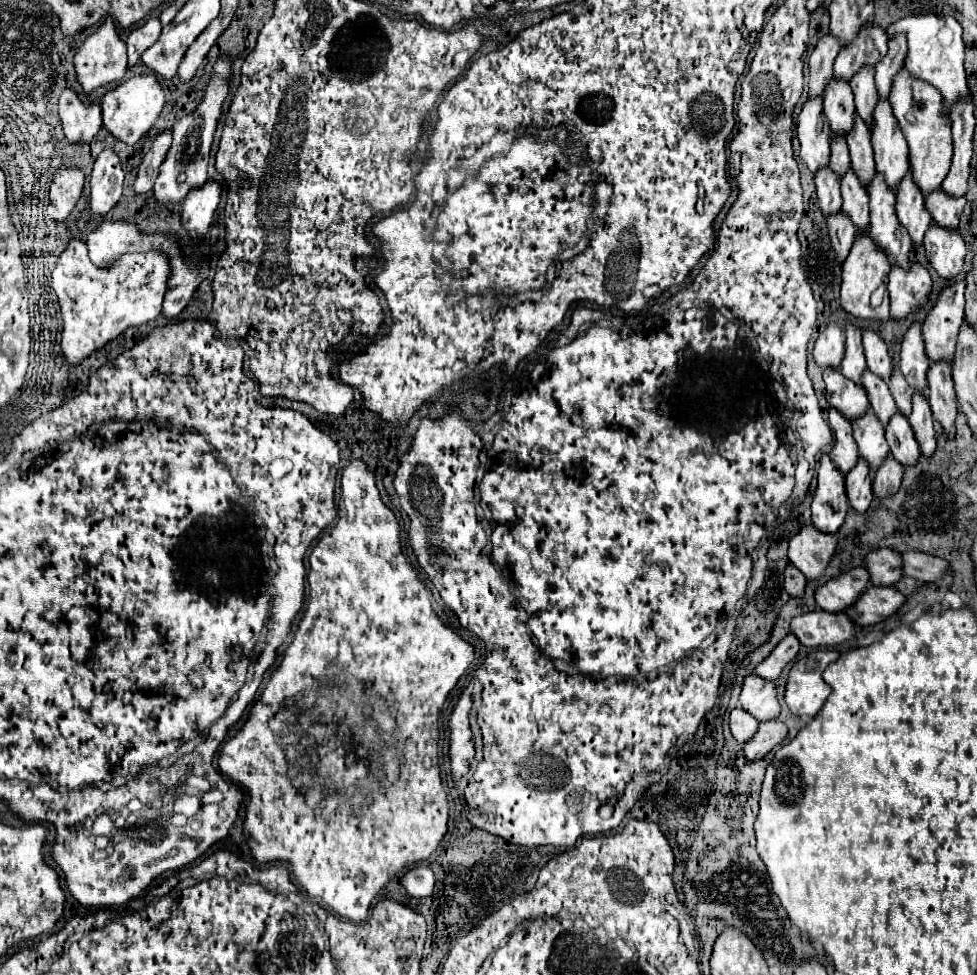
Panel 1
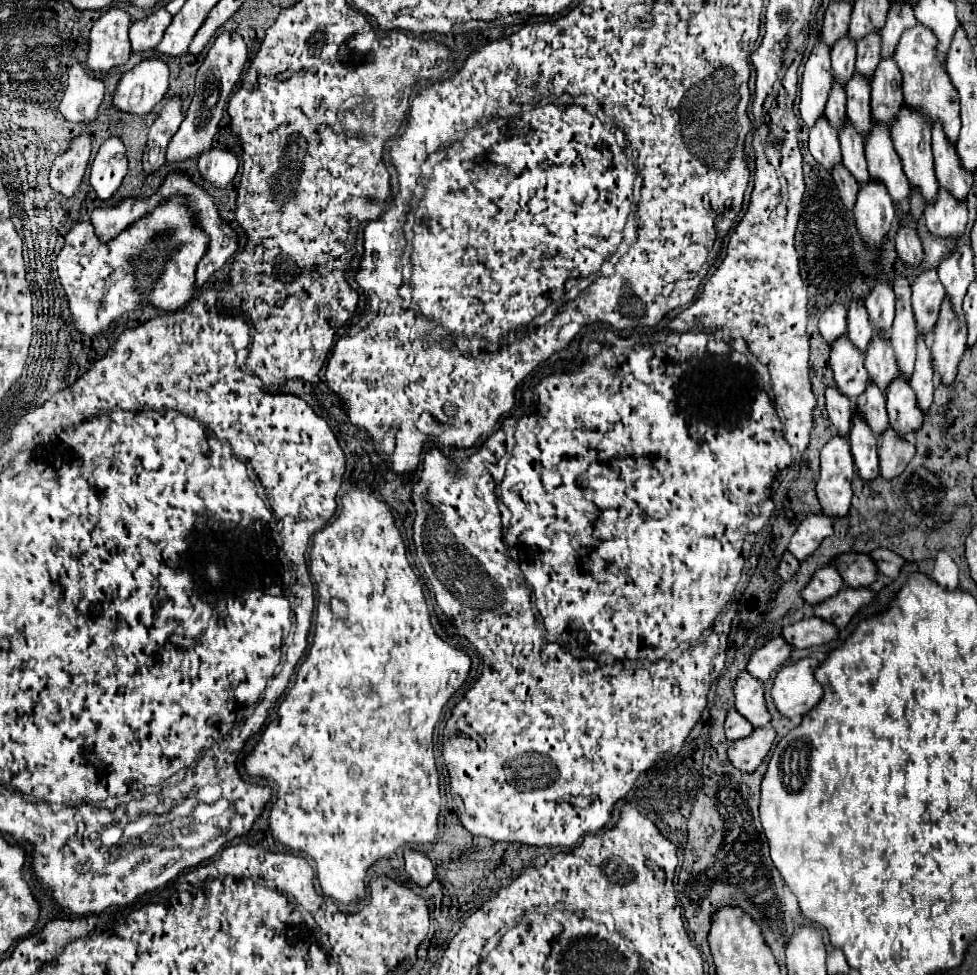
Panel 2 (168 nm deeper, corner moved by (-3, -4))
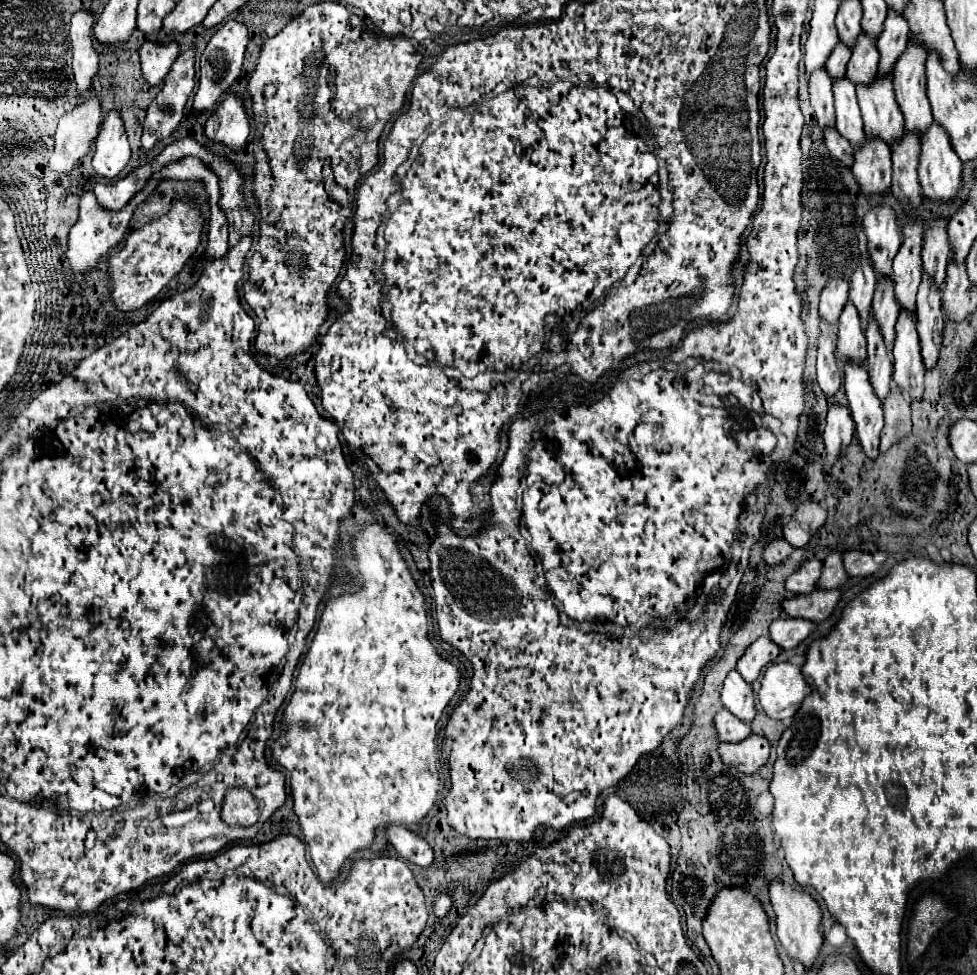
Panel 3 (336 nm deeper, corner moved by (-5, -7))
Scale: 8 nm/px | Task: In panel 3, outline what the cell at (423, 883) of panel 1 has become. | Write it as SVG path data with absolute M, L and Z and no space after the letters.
M400 825L388 827L388 841L394 845L394 849L402 859L418 867L430 867L434 861L432 847L420 835L414 835L406 827L400 827Z

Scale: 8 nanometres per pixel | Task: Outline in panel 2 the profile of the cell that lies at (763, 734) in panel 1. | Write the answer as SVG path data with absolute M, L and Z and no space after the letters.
M770 724L756 728L750 736L730 744L728 760L742 772L754 772L770 752L774 736L776 732Z

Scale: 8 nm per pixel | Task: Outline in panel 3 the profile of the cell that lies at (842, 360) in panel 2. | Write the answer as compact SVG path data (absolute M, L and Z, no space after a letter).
M848 303L840 315L836 351L840 353L842 363L850 359L860 361L860 365L866 363L866 341L864 341L864 333L860 331L858 311L852 303Z

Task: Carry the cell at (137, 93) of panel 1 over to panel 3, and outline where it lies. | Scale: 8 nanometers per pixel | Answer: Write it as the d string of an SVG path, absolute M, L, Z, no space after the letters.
M144 43L138 53L140 53L142 77L150 87L154 87L164 81L170 67L174 65L178 57L178 45L176 43L166 43L166 45Z

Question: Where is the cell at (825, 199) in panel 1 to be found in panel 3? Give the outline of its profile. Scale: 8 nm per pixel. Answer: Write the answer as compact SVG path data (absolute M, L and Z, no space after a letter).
M820 69L810 79L810 103L816 113L818 127L822 131L832 129L836 125L834 115L834 95L832 95L832 81L826 73L826 69Z

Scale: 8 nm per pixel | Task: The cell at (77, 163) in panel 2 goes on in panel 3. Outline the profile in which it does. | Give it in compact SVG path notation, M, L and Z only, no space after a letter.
M98 97L82 101L74 111L66 113L54 133L54 153L48 159L48 167L54 173L70 175L72 169L80 163L84 155L90 153L90 147L100 131L102 115Z

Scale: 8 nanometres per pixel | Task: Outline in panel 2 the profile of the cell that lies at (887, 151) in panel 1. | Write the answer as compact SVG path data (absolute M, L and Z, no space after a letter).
M894 56L882 58L872 76L872 116L892 124L902 102L902 72L898 70Z

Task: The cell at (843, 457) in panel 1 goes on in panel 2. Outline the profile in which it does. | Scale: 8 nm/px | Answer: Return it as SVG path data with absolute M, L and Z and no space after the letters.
M826 386L826 410L830 414L832 426L836 430L842 430L842 434L848 436L850 430L850 414L852 414L852 400L842 394L836 386Z

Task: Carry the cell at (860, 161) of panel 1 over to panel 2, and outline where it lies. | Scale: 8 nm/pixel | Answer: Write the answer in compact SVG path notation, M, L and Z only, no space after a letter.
M854 70L852 78L846 84L846 94L848 94L846 114L860 130L860 134L866 136L870 128L870 82L860 72Z

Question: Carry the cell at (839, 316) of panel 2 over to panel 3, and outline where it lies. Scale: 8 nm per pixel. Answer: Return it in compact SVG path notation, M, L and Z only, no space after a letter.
M830 279L820 295L820 317L830 325L836 325L844 305L848 303L848 283L844 279Z

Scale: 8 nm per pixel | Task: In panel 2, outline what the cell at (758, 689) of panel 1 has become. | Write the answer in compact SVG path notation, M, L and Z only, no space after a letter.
M740 672L734 682L734 706L736 710L752 722L754 728L766 726L770 722L770 714L764 700L762 684L748 672Z

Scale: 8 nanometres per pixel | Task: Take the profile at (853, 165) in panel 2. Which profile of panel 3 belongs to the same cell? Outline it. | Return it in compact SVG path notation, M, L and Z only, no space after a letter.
M844 77L842 81L834 83L834 107L836 107L836 129L838 133L850 141L854 149L864 143L864 129L860 107L856 99L854 85Z

